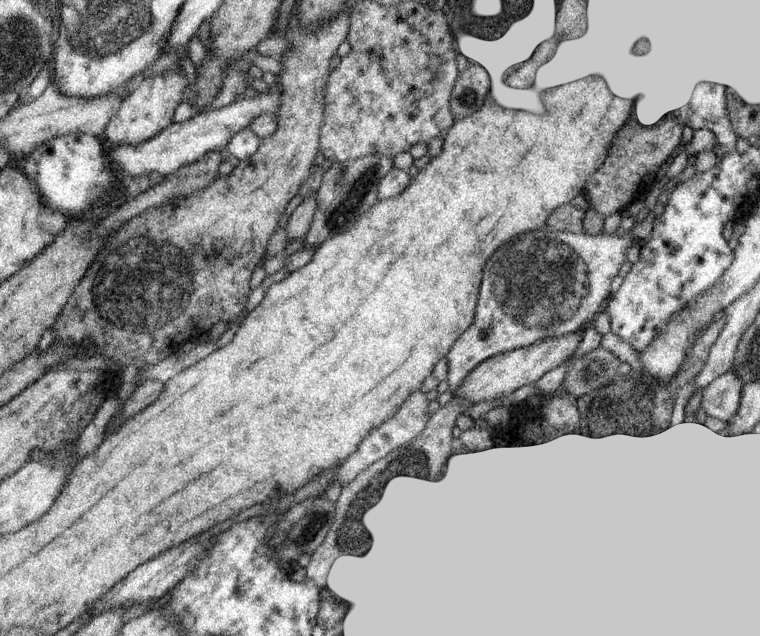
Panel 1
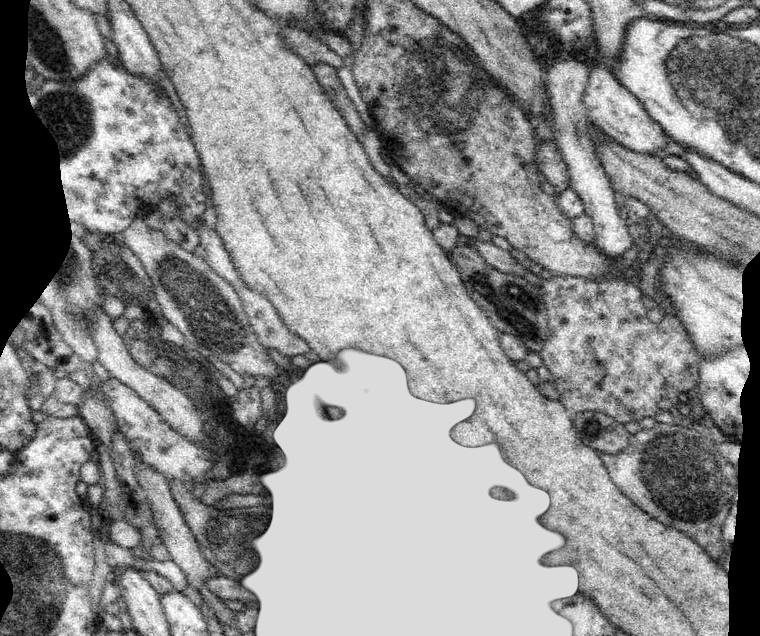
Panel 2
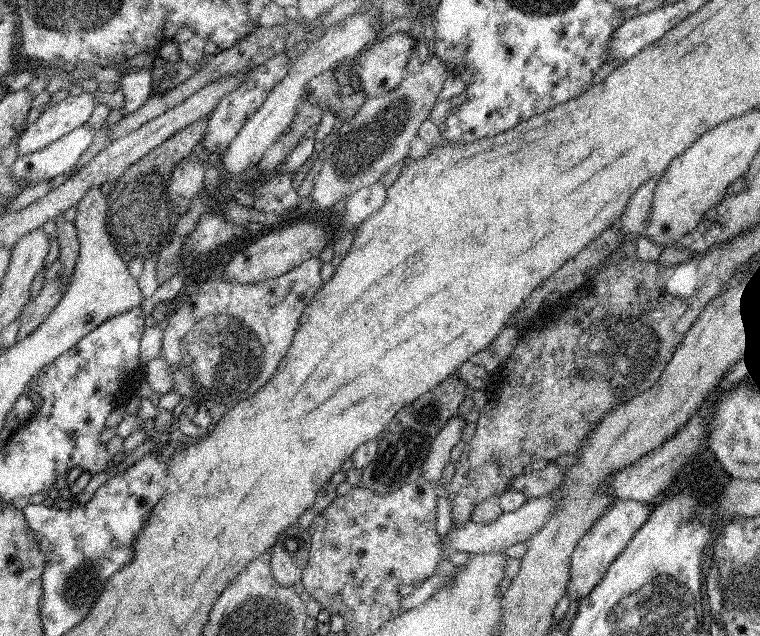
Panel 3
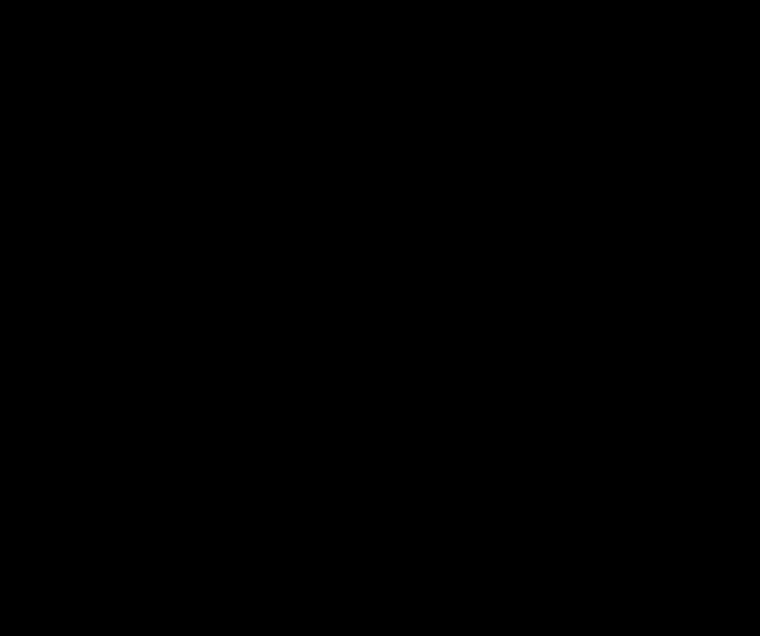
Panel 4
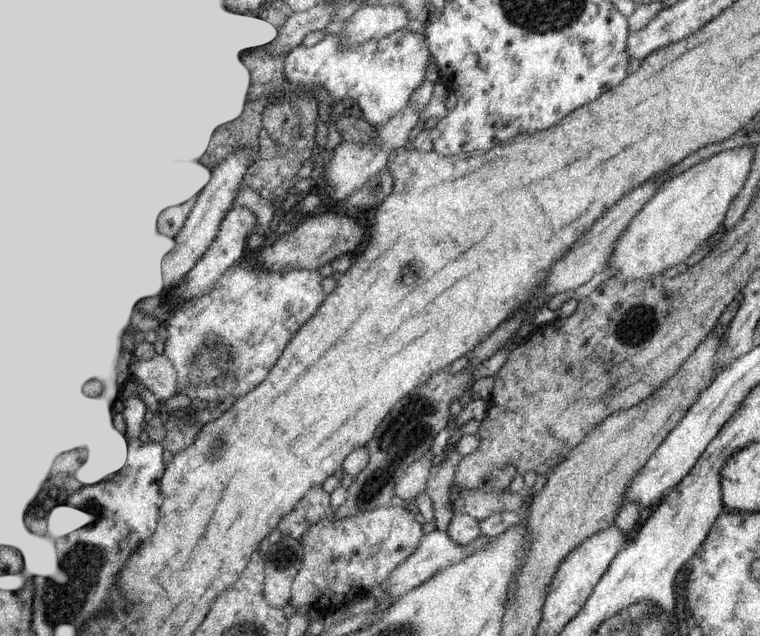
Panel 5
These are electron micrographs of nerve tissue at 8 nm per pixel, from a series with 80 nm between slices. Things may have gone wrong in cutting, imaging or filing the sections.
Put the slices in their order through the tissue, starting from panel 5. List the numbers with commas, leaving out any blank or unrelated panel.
5, 3, 2, 1

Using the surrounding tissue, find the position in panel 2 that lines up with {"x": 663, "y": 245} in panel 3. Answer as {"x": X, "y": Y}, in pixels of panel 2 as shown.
{"x": 338, "y": 29}

